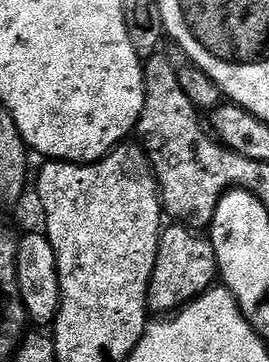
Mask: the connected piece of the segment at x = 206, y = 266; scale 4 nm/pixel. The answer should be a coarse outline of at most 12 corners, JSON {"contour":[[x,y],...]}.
{"contour":[[201,229],[161,231],[148,309],[170,314],[208,291],[219,268]]}

